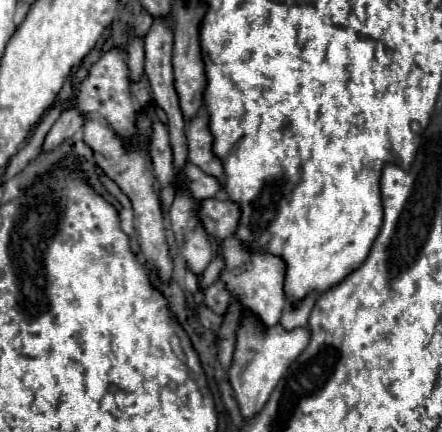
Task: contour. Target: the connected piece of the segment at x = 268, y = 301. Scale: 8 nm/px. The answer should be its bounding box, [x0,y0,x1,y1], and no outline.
[216,237,286,329]

